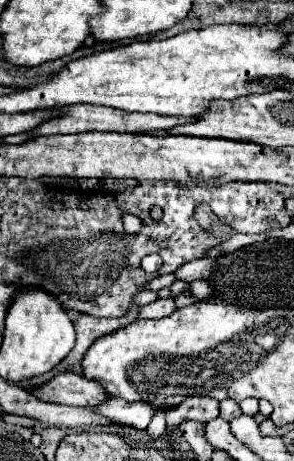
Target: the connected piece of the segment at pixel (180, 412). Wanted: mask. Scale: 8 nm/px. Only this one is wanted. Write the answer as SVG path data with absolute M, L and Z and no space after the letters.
M187 396L177 408L166 412L167 430L175 429L183 420L201 420L209 422L219 416L219 402L213 398L199 398Z

